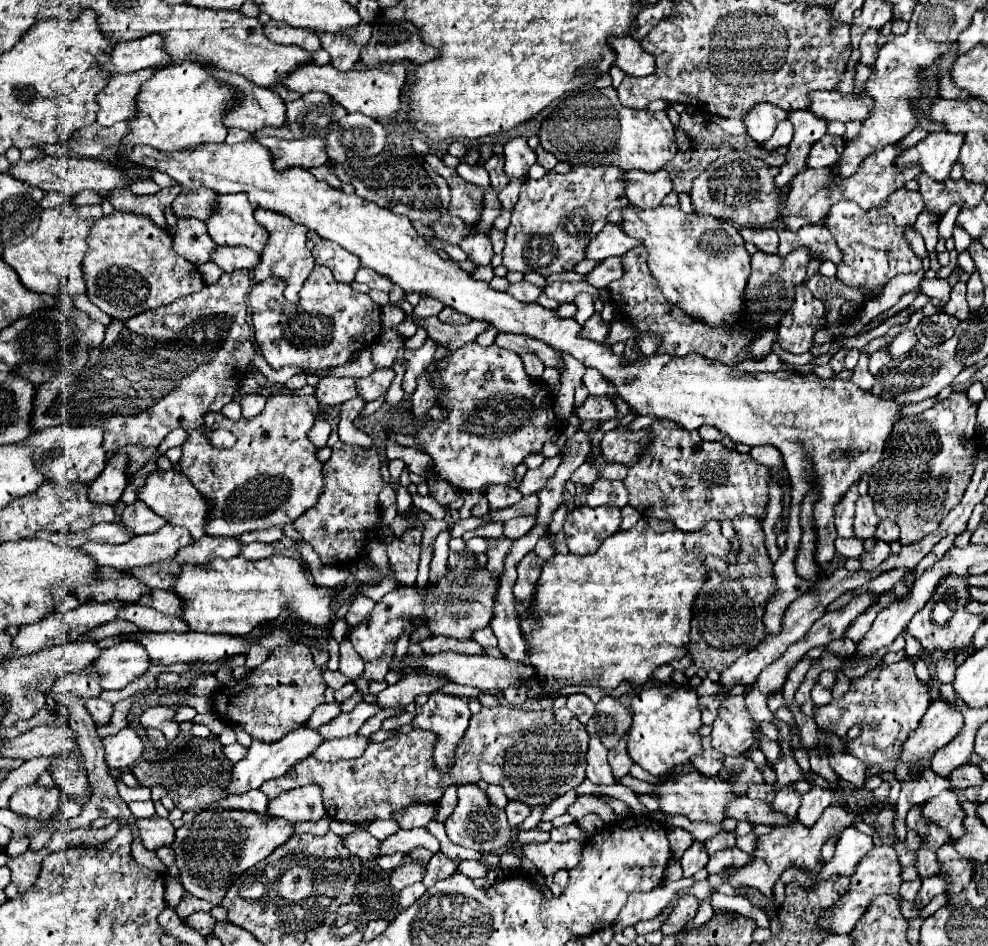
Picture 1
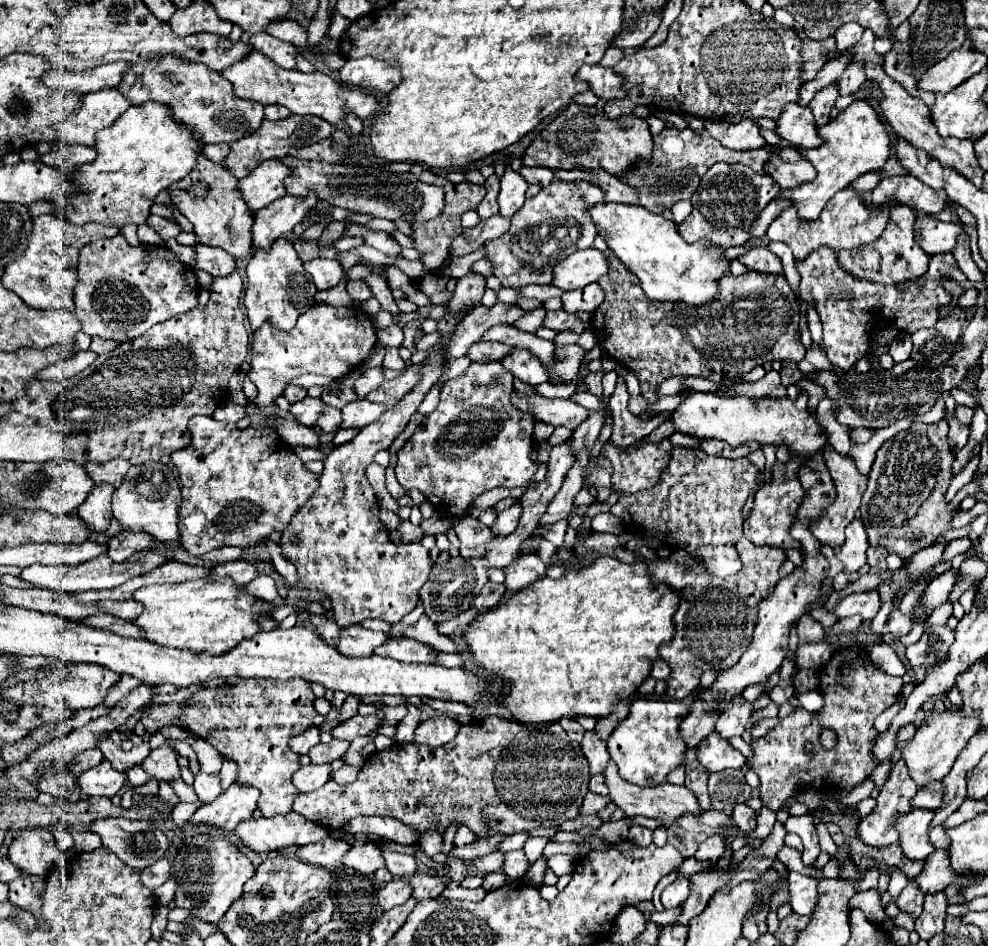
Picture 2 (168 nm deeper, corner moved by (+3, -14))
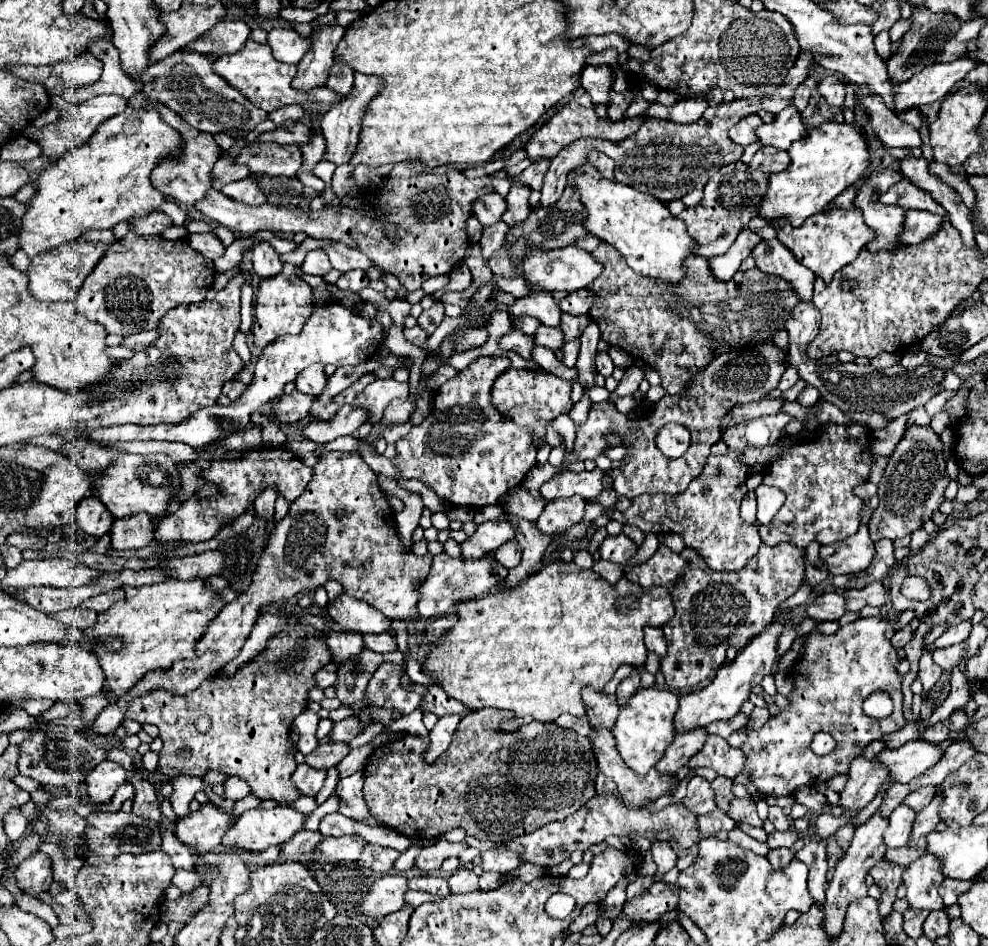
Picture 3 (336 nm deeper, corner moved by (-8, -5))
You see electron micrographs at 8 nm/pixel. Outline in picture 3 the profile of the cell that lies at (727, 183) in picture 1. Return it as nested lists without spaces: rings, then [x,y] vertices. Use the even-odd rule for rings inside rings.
[[[734,161],[730,165],[720,167],[704,187],[704,197],[696,207],[684,209],[678,219],[686,223],[688,235],[694,239],[696,249],[694,255],[700,257],[716,257],[724,255],[730,245],[736,241],[738,233],[748,225],[754,217],[754,209],[758,209],[758,197],[766,193],[766,175],[750,169],[742,161]]]

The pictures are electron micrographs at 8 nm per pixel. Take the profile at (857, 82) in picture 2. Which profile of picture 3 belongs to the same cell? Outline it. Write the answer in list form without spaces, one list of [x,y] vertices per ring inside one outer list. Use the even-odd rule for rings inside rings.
[[[830,75],[830,77],[826,77],[818,83],[818,93],[826,99],[828,105],[834,105],[834,107],[844,105],[844,95],[846,95],[844,93],[844,83],[834,75]]]

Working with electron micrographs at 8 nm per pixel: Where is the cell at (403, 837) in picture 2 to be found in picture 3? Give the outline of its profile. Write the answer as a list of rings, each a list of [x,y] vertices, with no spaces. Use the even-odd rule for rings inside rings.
[[[356,771],[354,775],[338,781],[336,785],[336,795],[340,797],[338,813],[356,821],[366,821],[370,817],[370,811],[366,809],[364,797],[360,791],[360,777],[362,777],[362,771]]]

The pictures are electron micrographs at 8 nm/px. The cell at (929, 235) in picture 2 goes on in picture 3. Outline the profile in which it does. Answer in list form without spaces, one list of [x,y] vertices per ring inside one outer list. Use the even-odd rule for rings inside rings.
[[[906,211],[904,231],[898,237],[898,241],[902,245],[912,245],[912,243],[924,241],[926,237],[930,237],[930,233],[934,233],[942,227],[942,221],[944,221],[944,217],[934,217],[934,213]]]

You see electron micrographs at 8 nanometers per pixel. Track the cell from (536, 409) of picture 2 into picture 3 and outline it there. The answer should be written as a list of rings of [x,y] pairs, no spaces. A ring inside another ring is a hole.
[[[510,367],[502,375],[496,377],[496,381],[492,385],[490,399],[500,415],[514,421],[516,425],[530,427],[532,429],[532,445],[536,449],[542,449],[546,445],[546,439],[544,439],[546,437],[546,431],[544,431],[546,423],[572,409],[570,391],[572,391],[570,381],[564,381],[544,369],[536,369],[536,367],[514,369],[514,367]]]

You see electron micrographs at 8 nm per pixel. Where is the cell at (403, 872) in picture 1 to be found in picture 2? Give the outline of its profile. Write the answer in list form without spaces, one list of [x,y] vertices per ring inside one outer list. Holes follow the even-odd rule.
[[[391,880],[389,884],[385,884],[379,894],[377,894],[377,902],[381,904],[383,910],[391,910],[403,902],[407,902],[407,898],[411,896],[413,888],[407,880]]]

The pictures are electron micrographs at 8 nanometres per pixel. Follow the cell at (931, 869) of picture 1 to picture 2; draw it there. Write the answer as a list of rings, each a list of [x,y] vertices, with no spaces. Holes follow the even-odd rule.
[[[909,878],[907,886],[901,890],[899,898],[897,898],[897,906],[903,910],[903,912],[911,912],[915,916],[921,914],[921,908],[923,908],[923,892],[921,888],[917,886],[915,878]]]

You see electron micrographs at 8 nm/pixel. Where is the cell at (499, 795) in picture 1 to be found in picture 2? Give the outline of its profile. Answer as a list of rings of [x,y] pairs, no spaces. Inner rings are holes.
[[[462,825],[458,828],[453,843],[457,847],[461,847],[474,842],[476,839],[477,837],[474,832],[467,826]]]

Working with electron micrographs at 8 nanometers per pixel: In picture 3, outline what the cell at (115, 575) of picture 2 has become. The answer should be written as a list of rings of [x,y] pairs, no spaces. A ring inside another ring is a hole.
[[[38,559],[22,561],[18,567],[8,569],[2,579],[2,589],[6,587],[28,587],[28,585],[48,585],[48,587],[78,587],[86,581],[94,581],[100,571],[86,565],[72,563],[66,559]]]

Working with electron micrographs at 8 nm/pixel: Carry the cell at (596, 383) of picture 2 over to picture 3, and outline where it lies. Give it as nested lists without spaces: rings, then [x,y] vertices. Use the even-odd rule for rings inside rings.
[[[596,353],[594,365],[596,365],[596,371],[602,373],[604,377],[610,377],[614,371],[614,365],[612,365],[612,359],[608,357],[608,353]]]

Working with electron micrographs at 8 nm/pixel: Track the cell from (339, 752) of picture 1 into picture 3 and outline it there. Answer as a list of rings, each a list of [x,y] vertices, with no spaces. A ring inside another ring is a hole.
[[[298,765],[292,773],[292,783],[300,791],[300,795],[316,795],[326,779],[326,771],[322,769],[310,769],[308,765]]]

